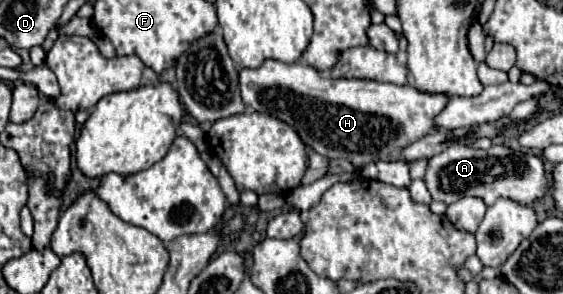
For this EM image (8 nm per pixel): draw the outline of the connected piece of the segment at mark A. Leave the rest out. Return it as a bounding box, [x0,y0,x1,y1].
[424,144,546,206]

